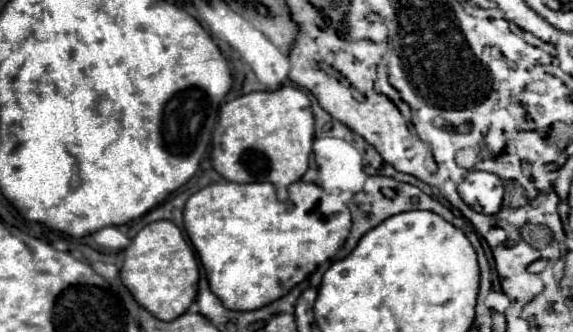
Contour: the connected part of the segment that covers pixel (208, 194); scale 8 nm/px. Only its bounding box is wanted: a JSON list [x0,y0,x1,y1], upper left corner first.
[184,181,350,311]

